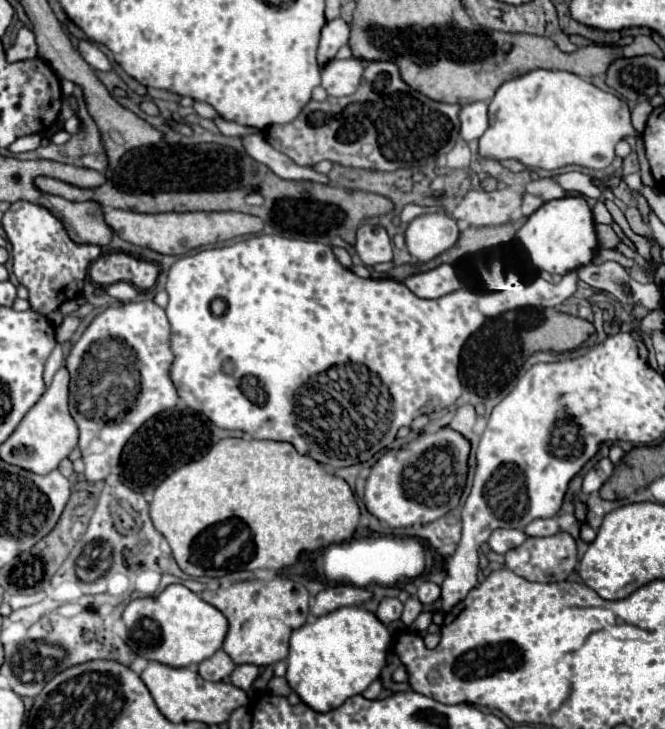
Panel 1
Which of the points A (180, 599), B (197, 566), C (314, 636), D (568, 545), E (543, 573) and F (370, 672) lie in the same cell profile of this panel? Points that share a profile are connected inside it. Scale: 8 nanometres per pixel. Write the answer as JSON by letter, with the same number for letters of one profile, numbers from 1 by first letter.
{"A":1,"B":2,"C":3,"D":4,"E":4,"F":3}

